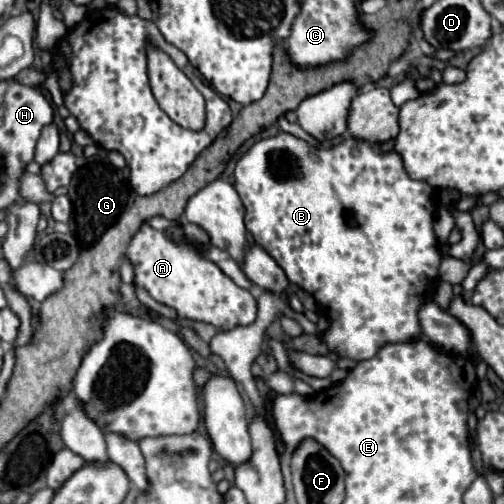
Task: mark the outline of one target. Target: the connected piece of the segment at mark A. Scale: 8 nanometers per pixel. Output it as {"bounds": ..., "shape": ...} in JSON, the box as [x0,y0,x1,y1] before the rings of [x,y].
{"bounds":[128,223,256,329],"shape":[[[146,223],[130,241],[128,259],[136,265],[136,285],[144,287],[158,303],[176,309],[182,319],[212,323],[220,329],[250,325],[256,319],[256,301],[250,291],[238,287],[214,263],[206,261],[196,245],[174,243],[164,231],[156,231]]]}

